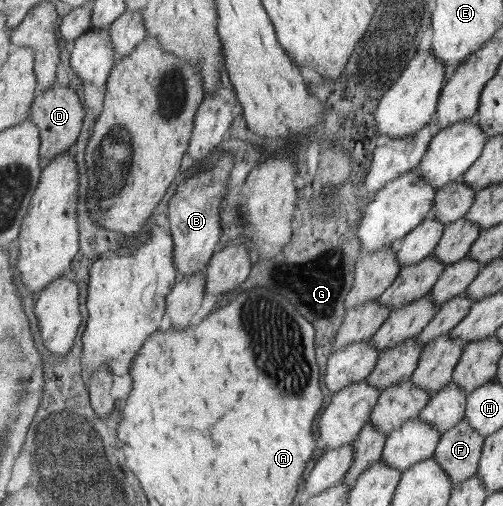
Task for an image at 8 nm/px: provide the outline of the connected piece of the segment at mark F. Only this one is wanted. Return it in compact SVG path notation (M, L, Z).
M464 419L442 434L433 458L447 471L453 484L461 484L478 474L486 440L487 436L479 434Z

